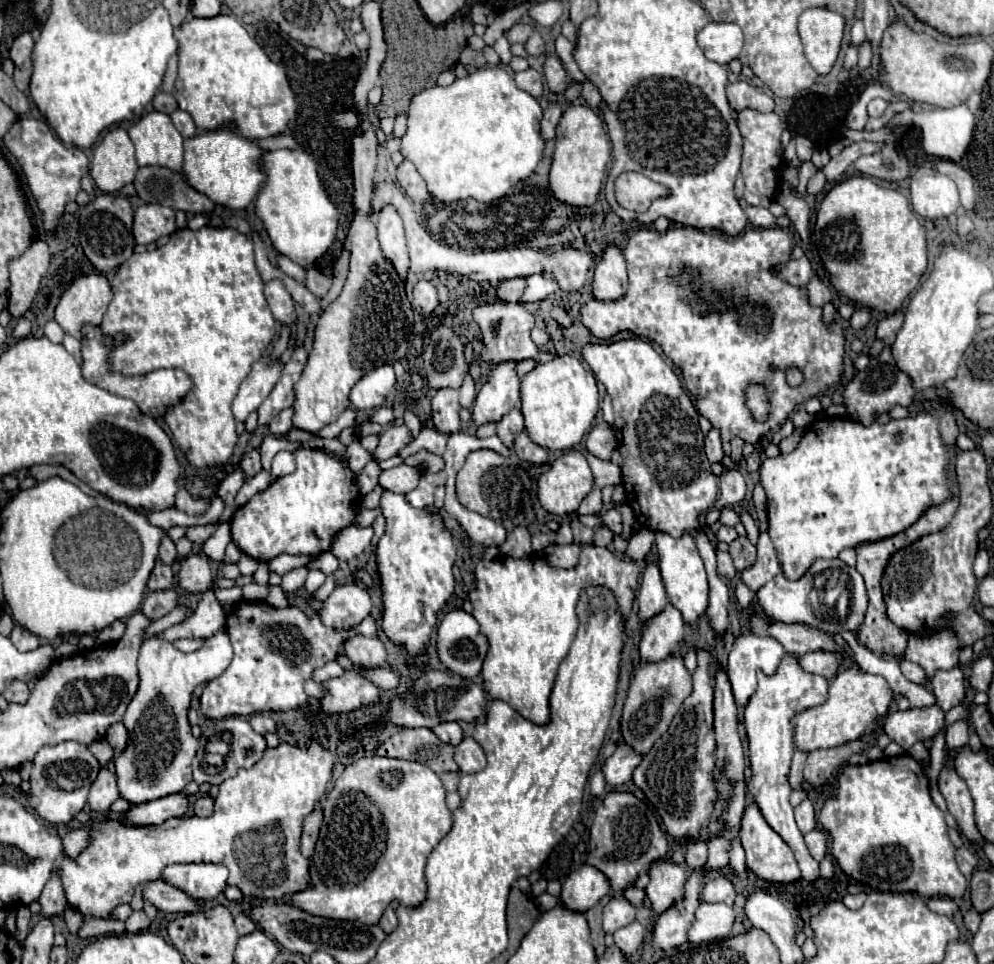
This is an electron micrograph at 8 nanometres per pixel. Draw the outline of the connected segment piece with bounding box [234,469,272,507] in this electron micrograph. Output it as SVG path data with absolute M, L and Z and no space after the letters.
M262 469L258 475L246 479L244 485L242 485L242 489L240 489L238 495L236 495L236 501L234 501L236 507L242 507L252 495L256 495L258 491L264 491L270 483L272 483L272 477L270 477L270 473L264 471L264 469Z

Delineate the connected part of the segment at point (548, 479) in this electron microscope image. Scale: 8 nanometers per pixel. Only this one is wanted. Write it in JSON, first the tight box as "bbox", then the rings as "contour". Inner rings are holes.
{"bbox":[538,451,594,515],"contour":[[[566,451],[538,479],[540,505],[552,515],[574,513],[580,501],[592,491],[594,477],[580,451]]]}

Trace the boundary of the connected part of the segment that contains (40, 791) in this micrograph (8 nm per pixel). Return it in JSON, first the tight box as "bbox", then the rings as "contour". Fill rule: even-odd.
{"bbox":[30,741,100,823],"contour":[[[64,741],[56,747],[44,747],[36,753],[32,761],[30,805],[38,811],[42,819],[50,823],[68,823],[76,817],[76,813],[84,809],[90,785],[94,783],[98,771],[100,763],[86,745],[80,745],[76,741]]]}

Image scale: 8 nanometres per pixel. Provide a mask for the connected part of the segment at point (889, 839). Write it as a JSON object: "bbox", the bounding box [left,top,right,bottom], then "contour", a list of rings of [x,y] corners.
{"bbox":[820,753,968,899],"contour":[[[906,753],[898,755],[898,757],[884,757],[884,759],[878,759],[878,761],[870,761],[866,765],[846,765],[844,771],[840,773],[840,777],[838,777],[836,797],[828,799],[822,807],[822,811],[820,811],[820,823],[832,837],[832,855],[838,861],[838,865],[842,867],[842,871],[846,875],[854,877],[856,881],[860,881],[864,887],[874,887],[878,891],[910,891],[910,893],[918,893],[918,895],[924,895],[924,897],[950,897],[950,899],[962,899],[962,895],[968,887],[968,881],[960,873],[960,869],[956,865],[956,859],[954,859],[956,847],[952,845],[952,841],[948,837],[948,825],[944,821],[944,813],[934,805],[934,801],[930,797],[926,771],[914,757],[910,757]]]}

